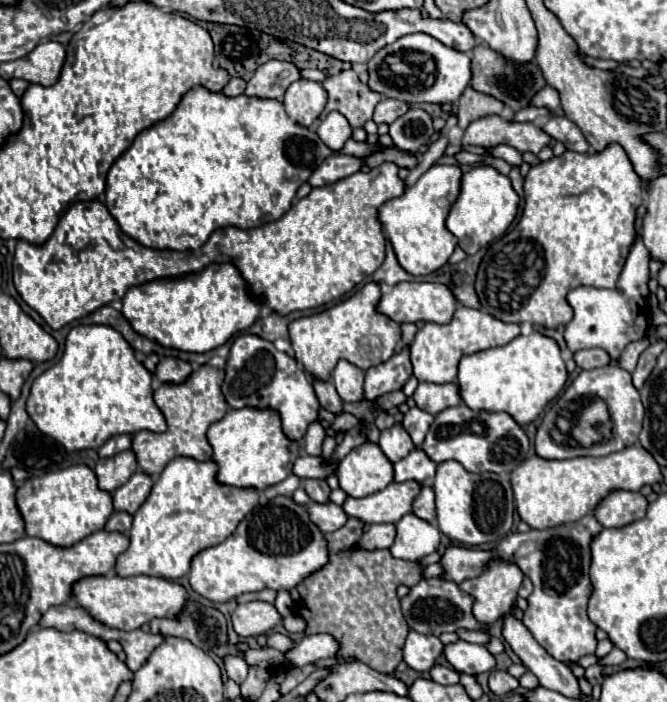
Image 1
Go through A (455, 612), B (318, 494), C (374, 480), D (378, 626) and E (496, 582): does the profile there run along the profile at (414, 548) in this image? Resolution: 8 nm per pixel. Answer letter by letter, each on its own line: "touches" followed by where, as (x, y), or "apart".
A: apart
B: apart
C: apart
D: touches (400, 558)
E: apart

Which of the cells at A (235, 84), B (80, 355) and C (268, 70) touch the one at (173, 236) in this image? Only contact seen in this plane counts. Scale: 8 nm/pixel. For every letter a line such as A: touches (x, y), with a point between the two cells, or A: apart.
A: touches (231, 96)
B: apart
C: touches (272, 97)

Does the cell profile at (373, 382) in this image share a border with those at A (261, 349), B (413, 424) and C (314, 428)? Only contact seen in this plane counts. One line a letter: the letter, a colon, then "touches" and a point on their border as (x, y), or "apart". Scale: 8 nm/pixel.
A: apart
B: apart
C: apart

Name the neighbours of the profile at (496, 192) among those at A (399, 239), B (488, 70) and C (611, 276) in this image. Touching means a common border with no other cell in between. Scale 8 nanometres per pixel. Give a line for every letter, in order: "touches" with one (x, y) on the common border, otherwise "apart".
A: touches (450, 210)
B: apart
C: touches (497, 238)

